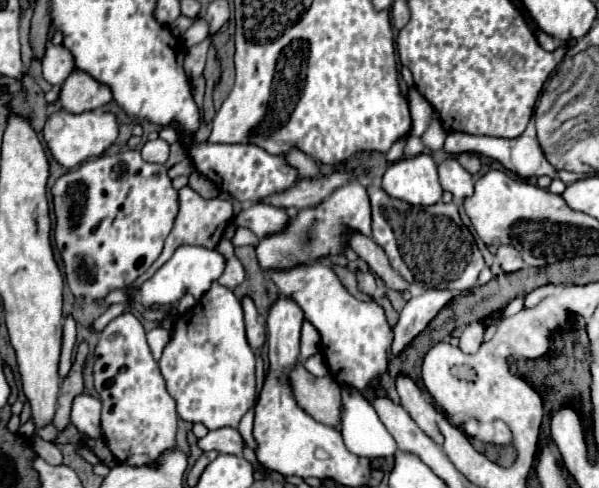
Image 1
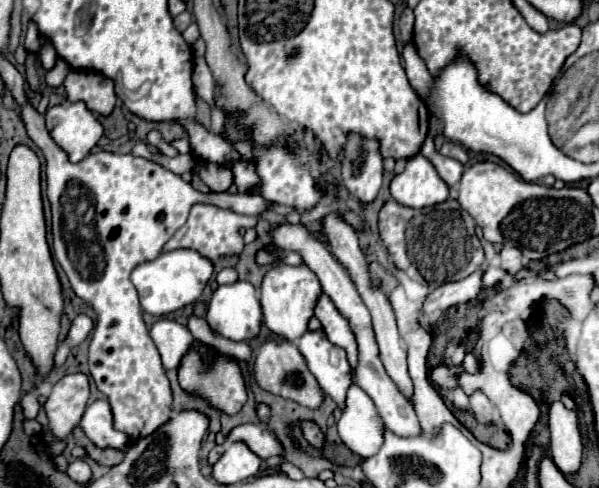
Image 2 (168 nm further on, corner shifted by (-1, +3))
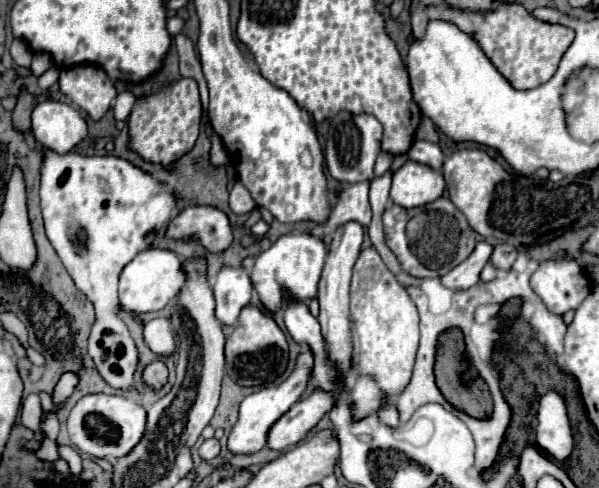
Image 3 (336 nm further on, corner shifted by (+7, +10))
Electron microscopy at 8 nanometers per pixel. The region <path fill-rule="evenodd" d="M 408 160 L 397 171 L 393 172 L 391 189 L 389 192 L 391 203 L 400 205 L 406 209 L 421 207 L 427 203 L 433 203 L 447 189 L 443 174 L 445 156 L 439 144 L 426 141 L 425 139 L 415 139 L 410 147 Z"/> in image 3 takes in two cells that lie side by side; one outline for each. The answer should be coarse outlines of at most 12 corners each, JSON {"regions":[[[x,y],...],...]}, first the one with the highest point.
{"regions":[[[415,139],[407,157],[441,171],[445,161],[439,144]],[[408,159],[393,172],[391,203],[411,209],[446,189],[441,171]]]}

